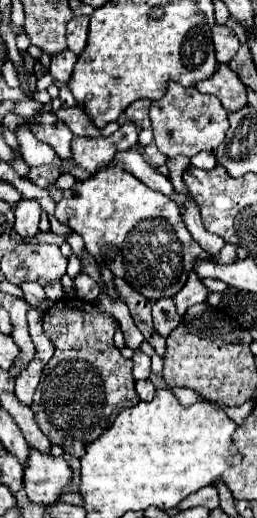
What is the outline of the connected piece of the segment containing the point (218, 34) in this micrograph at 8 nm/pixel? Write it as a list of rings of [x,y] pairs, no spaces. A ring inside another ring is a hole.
[[[227,25],[213,27],[213,43],[215,43],[219,63],[229,63],[239,49],[239,39]]]

